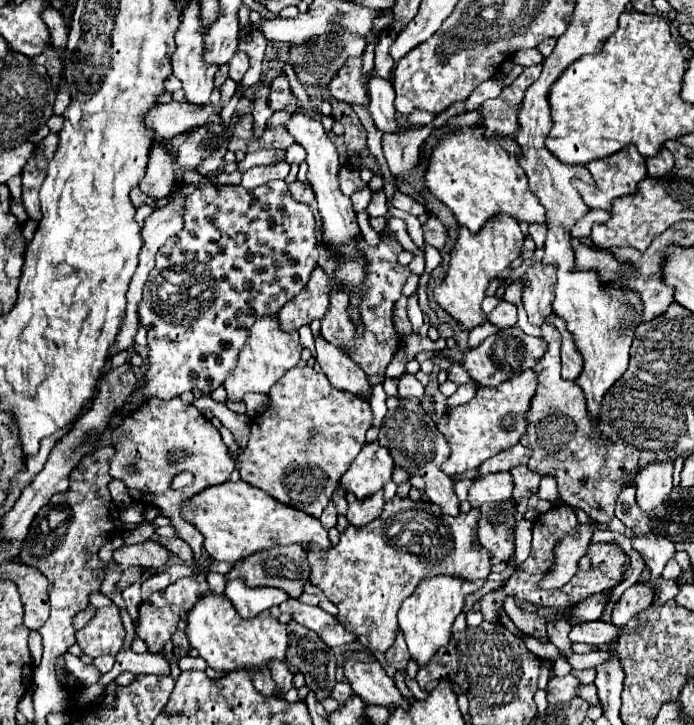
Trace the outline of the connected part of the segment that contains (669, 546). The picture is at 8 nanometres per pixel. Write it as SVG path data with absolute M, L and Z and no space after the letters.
M649 533L645 537L636 537L631 544L649 567L651 582L661 576L665 563L675 555L675 545L661 535Z

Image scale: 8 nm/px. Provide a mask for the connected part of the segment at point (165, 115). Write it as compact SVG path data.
M171 101L165 105L155 105L145 113L145 125L155 133L157 139L169 141L175 133L183 133L183 129L191 129L195 125L205 125L209 115L217 109L207 105L207 109L195 109L195 105Z

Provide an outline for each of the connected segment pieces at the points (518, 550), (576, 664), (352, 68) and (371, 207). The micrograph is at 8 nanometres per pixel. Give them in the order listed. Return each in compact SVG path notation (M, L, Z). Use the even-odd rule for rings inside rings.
M519 521L517 529L515 529L515 555L513 555L513 559L511 559L511 563L513 563L515 567L521 565L521 563L529 557L531 527L533 527L533 523L529 523L529 521Z
M601 651L599 653L583 653L583 655L573 653L567 657L567 661L573 669L593 669L595 665L599 665L599 661L607 661L607 653L601 653Z
M351 59L337 73L337 77L333 77L329 93L345 103L365 103L367 101L367 91L363 87L365 81L367 75L361 75L361 59Z
M379 189L379 191L373 191L373 197L367 205L367 211L369 215L373 217L379 217L379 215L387 215L387 197L385 197L385 191Z

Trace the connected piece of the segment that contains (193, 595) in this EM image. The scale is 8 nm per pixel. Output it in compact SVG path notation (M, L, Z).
M191 575L191 577L183 577L183 579L175 581L173 585L169 585L163 591L153 593L147 601L141 603L137 635L147 643L151 653L159 653L163 649L163 645L171 639L173 631L177 629L177 623L181 621L181 615L187 609L191 609L191 605L195 605L195 601L199 599L199 593L203 593L203 589L209 589L205 575Z

